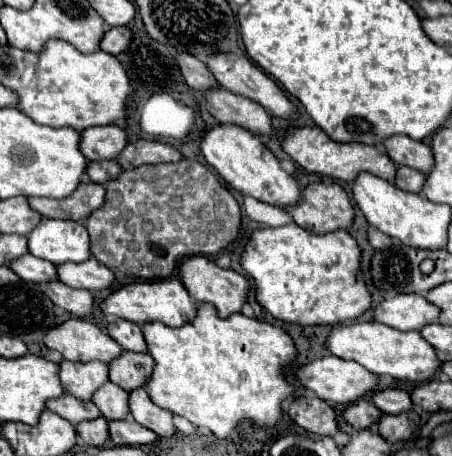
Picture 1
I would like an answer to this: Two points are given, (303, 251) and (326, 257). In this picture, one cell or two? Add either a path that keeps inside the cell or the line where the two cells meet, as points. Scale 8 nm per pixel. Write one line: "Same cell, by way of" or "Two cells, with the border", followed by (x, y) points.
Same cell, by way of (314, 254)

